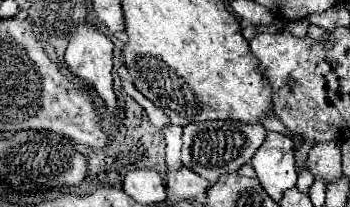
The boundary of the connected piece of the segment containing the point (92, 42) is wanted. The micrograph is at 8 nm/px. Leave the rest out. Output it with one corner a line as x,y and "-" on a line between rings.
85,22
85,24
81,24
79,28
73,30
67,52
65,52
65,62
67,62
69,72
73,76
77,76
83,84
87,84
103,100
107,112
117,114
119,106
117,106
117,98
115,98
115,92
113,92
113,78
111,78
113,56
111,56
111,52
113,52
111,40
105,34
101,34
93,24

